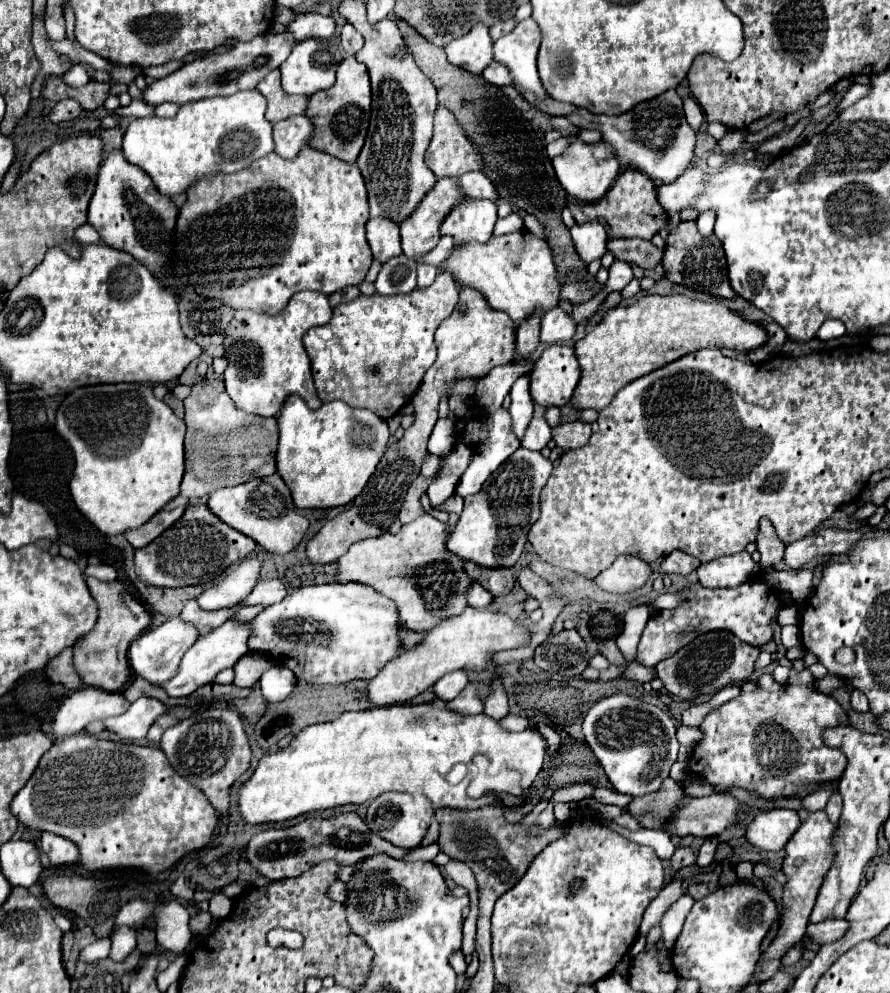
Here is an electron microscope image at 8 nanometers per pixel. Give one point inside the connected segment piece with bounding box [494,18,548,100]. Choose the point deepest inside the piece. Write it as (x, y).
(518, 50)

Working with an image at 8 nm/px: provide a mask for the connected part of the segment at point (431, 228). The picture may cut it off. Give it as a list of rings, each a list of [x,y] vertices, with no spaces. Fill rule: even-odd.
[[[442,178],[442,180],[438,180],[436,186],[432,188],[432,192],[428,192],[428,196],[424,196],[424,200],[416,208],[416,212],[404,224],[400,224],[404,256],[416,260],[416,258],[424,256],[426,252],[430,252],[440,240],[440,224],[452,212],[452,208],[462,204],[464,200],[468,200],[468,194],[458,186],[456,178]]]

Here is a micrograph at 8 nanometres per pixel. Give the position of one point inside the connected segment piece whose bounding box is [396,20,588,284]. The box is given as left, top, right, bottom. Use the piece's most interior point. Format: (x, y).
(514, 155)

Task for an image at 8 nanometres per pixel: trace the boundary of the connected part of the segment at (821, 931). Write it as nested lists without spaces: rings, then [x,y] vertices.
[[[824,920],[820,924],[808,924],[806,936],[814,942],[814,944],[828,944],[828,942],[836,942],[844,936],[848,928],[846,920]]]

